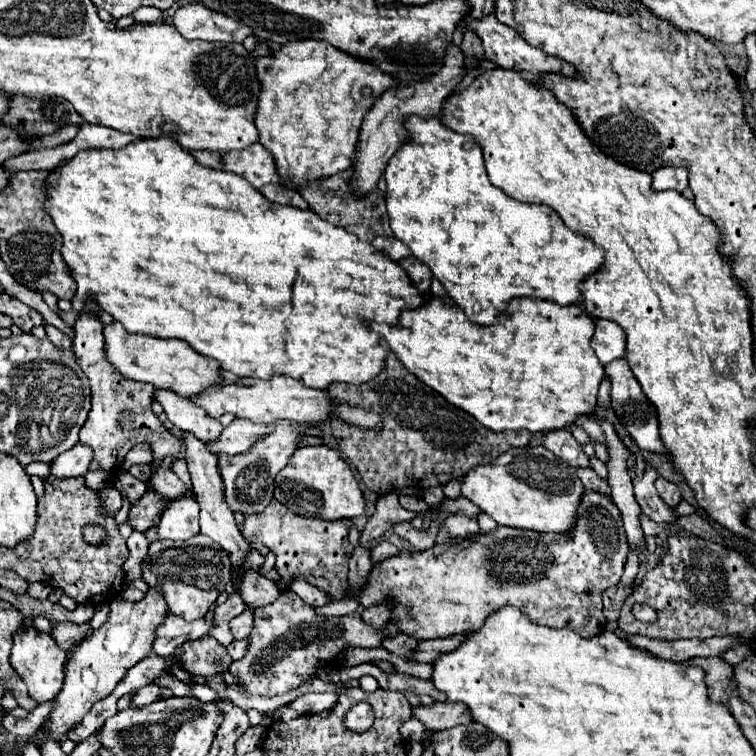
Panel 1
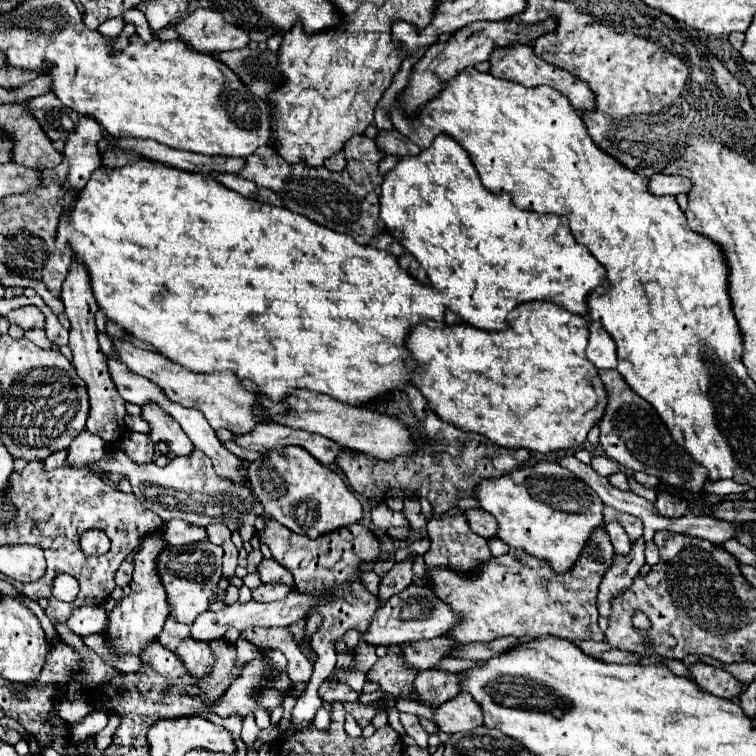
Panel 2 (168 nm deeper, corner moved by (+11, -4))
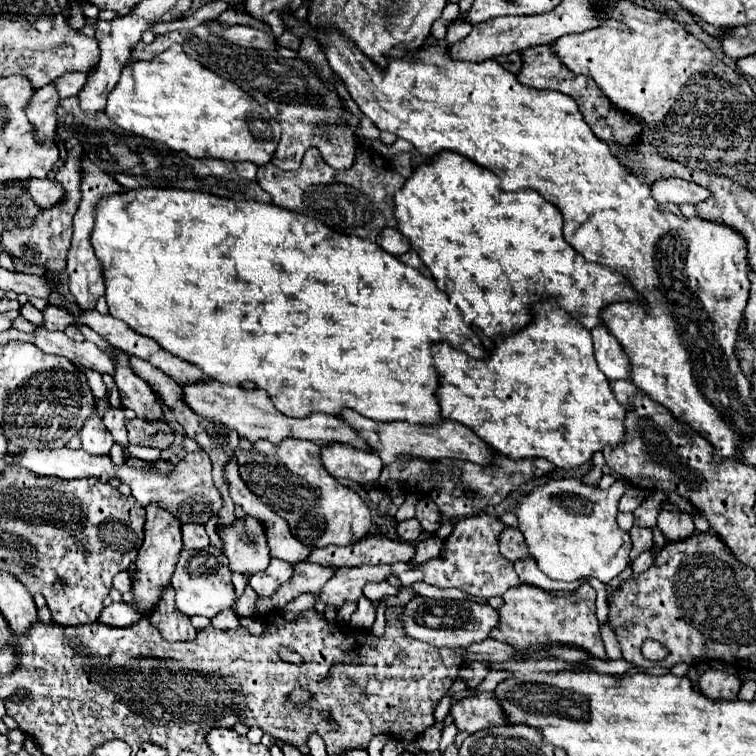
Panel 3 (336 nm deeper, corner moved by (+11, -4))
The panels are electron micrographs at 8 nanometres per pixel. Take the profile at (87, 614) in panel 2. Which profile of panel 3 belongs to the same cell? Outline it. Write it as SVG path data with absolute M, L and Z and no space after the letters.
M114 602L110 606L106 606L100 616L98 616L98 622L100 624L110 624L110 626L118 626L118 628L124 628L124 626L132 626L140 620L138 616L138 610L132 608L130 604L126 602Z

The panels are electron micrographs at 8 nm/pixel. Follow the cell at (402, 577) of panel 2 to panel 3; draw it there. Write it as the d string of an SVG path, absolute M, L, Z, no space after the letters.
M430 536L430 538L420 540L420 542L416 544L416 554L412 556L410 564L422 564L422 562L438 556L440 548L442 548L442 540L438 540L436 536Z

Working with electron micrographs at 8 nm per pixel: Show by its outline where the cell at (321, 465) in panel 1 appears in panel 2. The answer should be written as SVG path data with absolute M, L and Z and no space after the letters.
M300 446L268 450L258 460L248 464L248 482L252 492L264 504L268 516L284 524L296 534L318 538L348 524L360 522L362 504L344 480L330 468L324 468L312 454Z

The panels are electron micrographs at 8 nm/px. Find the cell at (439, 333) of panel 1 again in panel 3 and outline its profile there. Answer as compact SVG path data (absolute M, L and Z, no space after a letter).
M556 300L536 302L530 310L532 320L510 336L496 336L494 348L486 358L472 358L446 342L432 346L434 368L438 372L438 404L442 418L464 424L486 444L494 446L508 458L542 456L558 468L576 468L592 458L606 444L616 446L624 440L626 408L616 402L608 378L598 370L592 350L592 336L578 320L562 310Z

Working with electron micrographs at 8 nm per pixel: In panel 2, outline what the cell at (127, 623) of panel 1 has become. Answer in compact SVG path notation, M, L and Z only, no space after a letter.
M156 530L148 534L140 548L134 554L134 574L130 582L130 594L124 596L120 602L116 602L114 610L108 614L108 634L106 638L110 640L112 648L116 654L140 654L140 648L148 644L148 640L156 640L160 634L160 628L164 626L164 620L170 614L168 600L166 600L166 590L160 580L158 572L158 554L164 550L166 542L162 540L162 532Z

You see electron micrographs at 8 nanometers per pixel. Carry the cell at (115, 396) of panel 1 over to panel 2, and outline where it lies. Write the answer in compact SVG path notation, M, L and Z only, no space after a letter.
M72 262L70 270L68 270L68 278L62 284L62 294L60 294L64 306L66 306L66 316L70 318L70 348L74 354L74 368L80 374L80 378L86 382L88 386L88 396L90 396L90 418L86 422L86 430L96 432L104 438L106 444L116 444L124 432L124 400L122 396L116 392L116 386L112 384L112 378L108 376L108 368L106 368L106 356L100 352L100 346L96 344L96 324L94 324L94 314L98 310L92 286L90 286L90 276L84 268L84 264L80 262Z

